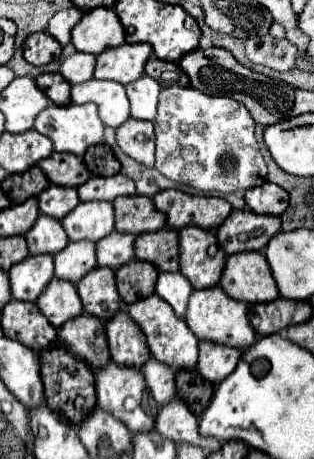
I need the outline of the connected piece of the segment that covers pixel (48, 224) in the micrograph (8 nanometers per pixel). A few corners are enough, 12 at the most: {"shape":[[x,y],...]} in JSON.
{"shape":[[43,213],[25,233],[31,255],[69,243],[61,221]]}

